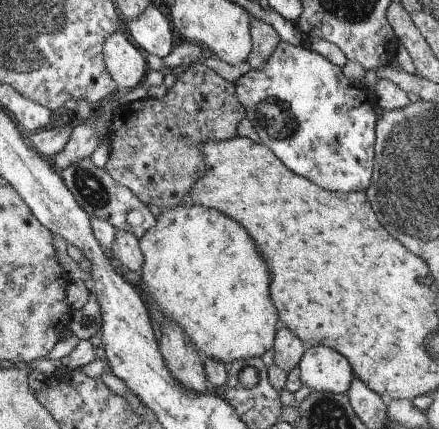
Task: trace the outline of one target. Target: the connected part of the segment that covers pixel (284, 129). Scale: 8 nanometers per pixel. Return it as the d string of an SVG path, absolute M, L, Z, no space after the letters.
M282 40L274 48L273 54L262 64L261 68L251 68L246 74L235 81L235 92L239 102L246 109L247 118L252 122L254 129L258 132L261 143L270 148L270 151L295 174L301 175L318 185L318 187L333 192L364 192L370 185L373 174L373 165L375 158L375 125L377 124L376 109L378 108L377 96L375 92L366 85L362 85L356 80L346 78L342 72L342 68L332 63L326 56L317 51L308 49L300 44L294 46Z

